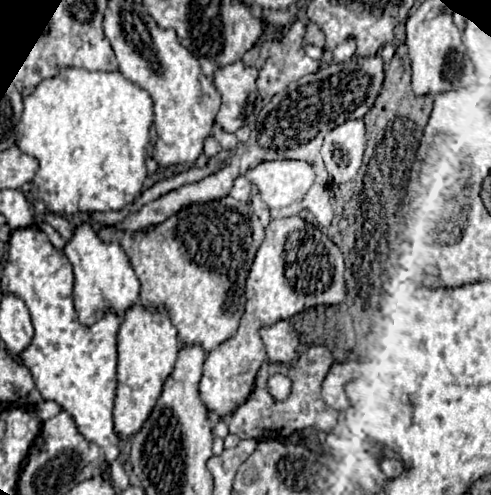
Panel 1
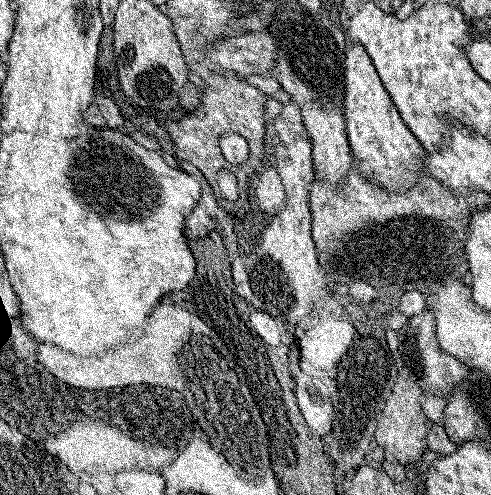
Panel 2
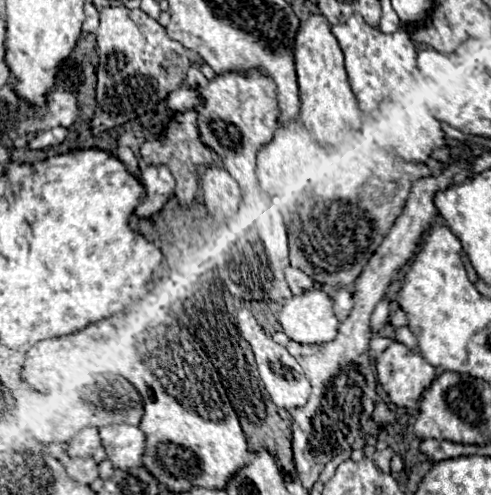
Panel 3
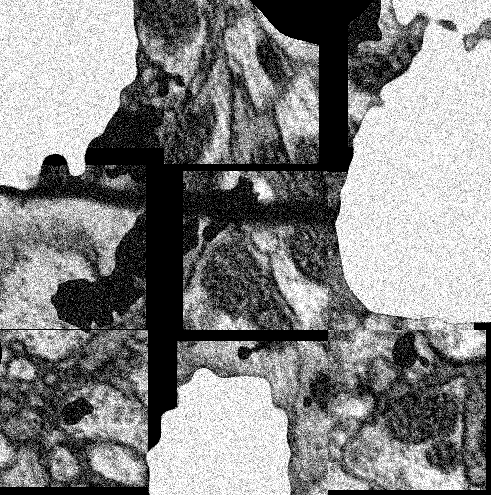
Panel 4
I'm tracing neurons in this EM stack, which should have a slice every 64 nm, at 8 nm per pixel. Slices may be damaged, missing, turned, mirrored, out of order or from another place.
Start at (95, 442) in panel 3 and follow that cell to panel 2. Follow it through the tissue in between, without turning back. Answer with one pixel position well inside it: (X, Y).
(104, 484)

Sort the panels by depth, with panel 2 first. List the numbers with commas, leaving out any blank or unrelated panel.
2, 1, 3, 4

